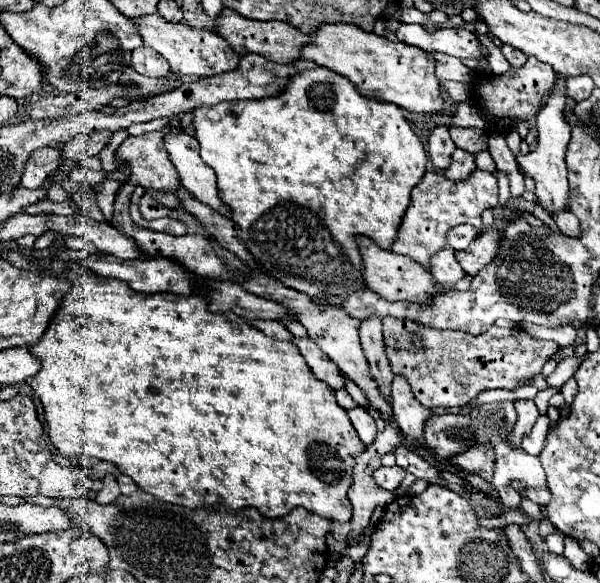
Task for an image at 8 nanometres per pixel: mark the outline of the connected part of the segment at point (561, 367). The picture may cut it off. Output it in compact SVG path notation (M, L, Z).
M572 355L572 357L566 357L566 359L562 359L560 363L558 363L558 367L556 367L556 371L546 379L548 381L548 385L554 385L554 387L562 387L574 373L576 373L576 369L578 369L578 365L580 365L580 361L582 361L584 357L578 357L578 355Z

